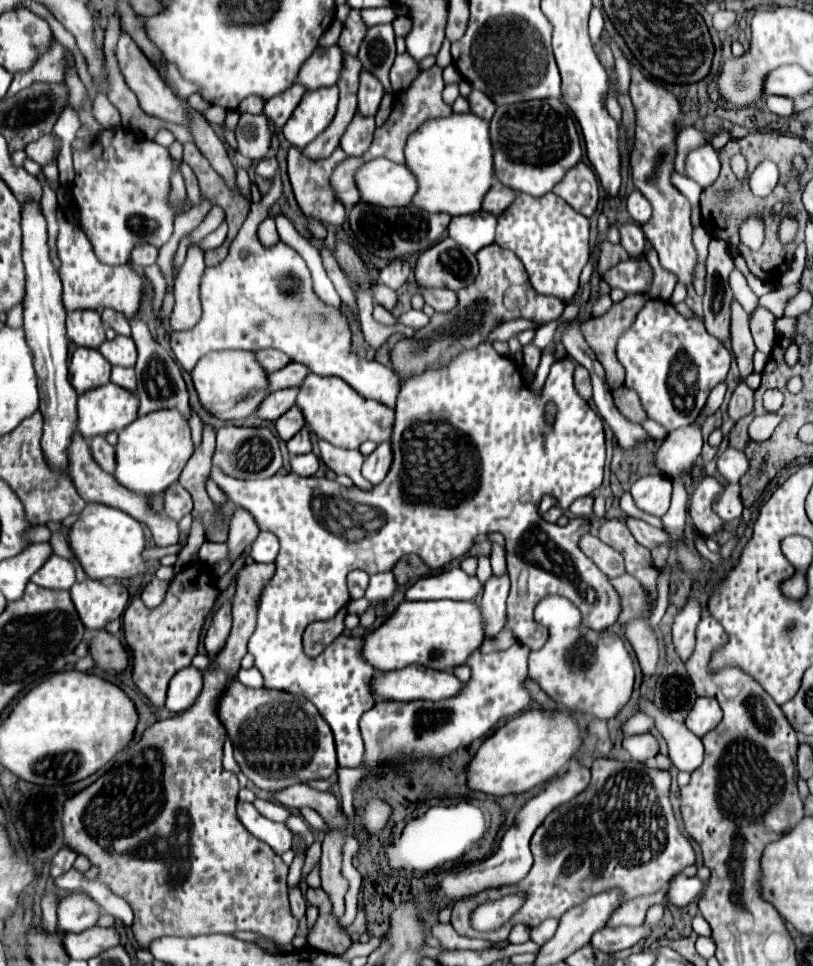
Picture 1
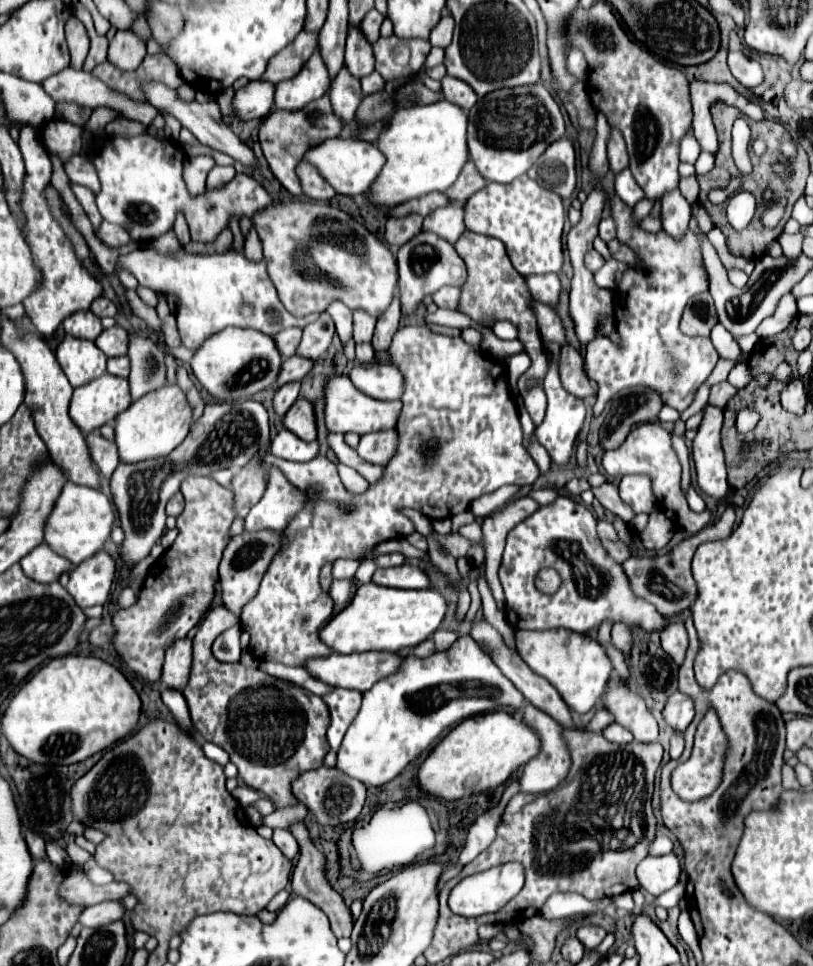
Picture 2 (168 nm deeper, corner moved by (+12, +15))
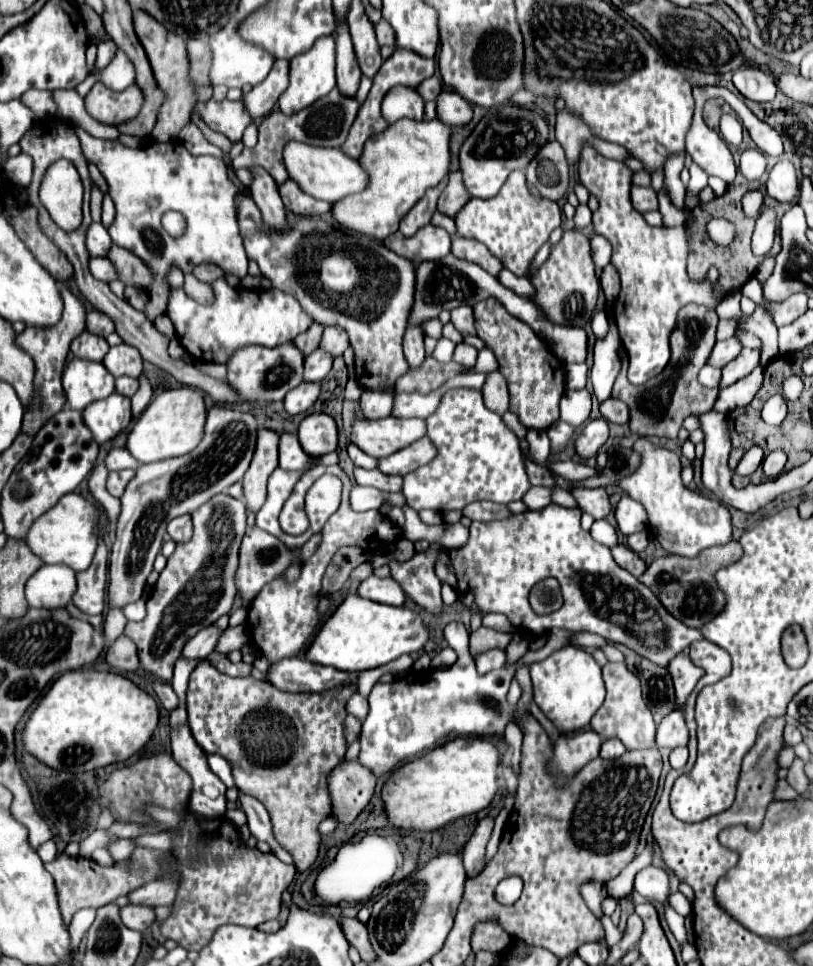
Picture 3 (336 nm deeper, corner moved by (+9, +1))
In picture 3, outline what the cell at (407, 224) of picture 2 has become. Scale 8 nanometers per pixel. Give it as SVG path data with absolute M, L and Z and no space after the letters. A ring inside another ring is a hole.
M441 183L439 187L429 189L427 195L401 219L399 231L401 231L405 237L415 235L421 227L425 227L425 225L431 221L431 215L433 215L435 209L437 209L437 199L439 199L441 191L445 189L445 185L447 185L447 183Z

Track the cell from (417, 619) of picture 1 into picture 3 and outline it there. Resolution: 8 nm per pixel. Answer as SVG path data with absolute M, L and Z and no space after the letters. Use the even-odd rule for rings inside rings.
M347 595L337 611L321 625L305 657L313 663L331 665L341 671L367 671L387 665L403 653L417 653L429 639L431 631L417 611Z

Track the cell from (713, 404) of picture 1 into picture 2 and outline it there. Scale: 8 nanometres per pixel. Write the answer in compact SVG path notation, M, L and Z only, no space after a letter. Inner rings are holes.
M642 423L636 429L630 431L628 439L614 451L606 451L602 457L602 467L608 473L608 477L624 477L624 475L646 475L652 481L652 493L656 495L664 515L672 521L674 529L680 533L698 533L704 529L710 521L710 511L704 509L702 513L696 513L688 507L686 497L682 493L682 467L680 461L672 449L670 443L670 425L662 423Z

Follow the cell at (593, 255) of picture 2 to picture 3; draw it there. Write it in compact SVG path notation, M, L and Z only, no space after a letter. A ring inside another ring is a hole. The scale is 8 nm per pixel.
M577 229L565 231L561 241L551 249L549 259L531 279L531 283L537 289L535 303L549 315L551 321L571 327L583 327L591 319L599 295L599 277L593 267L589 239Z

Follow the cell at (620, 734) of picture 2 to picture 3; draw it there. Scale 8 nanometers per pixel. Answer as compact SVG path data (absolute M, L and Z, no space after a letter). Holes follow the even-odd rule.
M605 739L601 745L601 757L603 759L615 759L625 753L625 745L619 739Z

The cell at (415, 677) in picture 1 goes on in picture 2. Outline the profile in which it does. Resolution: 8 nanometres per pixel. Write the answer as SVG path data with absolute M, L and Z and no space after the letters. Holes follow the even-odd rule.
M332 653L328 657L312 657L306 659L304 669L314 677L320 679L332 687L346 687L346 689L356 689L356 691L368 691L376 681L380 681L382 677L388 677L390 673L398 671L398 665L402 663L402 657L398 657L396 653L354 653L354 655L338 655Z

